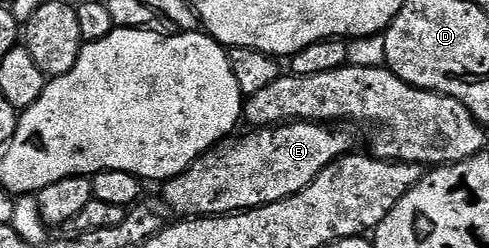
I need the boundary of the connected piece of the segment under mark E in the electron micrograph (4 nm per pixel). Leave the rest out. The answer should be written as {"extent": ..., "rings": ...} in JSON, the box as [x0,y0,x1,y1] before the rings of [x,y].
{"extent":[163,122,353,216],"rings":[[[285,122],[248,132],[252,134],[237,142],[217,145],[177,178],[163,183],[164,202],[180,214],[176,216],[223,216],[286,200],[302,192],[334,160],[353,153],[348,130],[344,124]]]}

